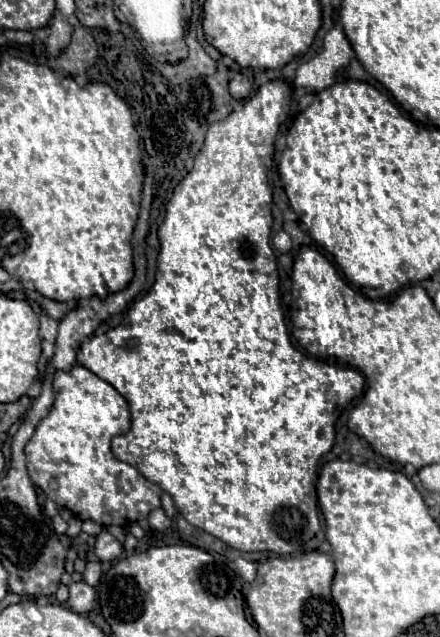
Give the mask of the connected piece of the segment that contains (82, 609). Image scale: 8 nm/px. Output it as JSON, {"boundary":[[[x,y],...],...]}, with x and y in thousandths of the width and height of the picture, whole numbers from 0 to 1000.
{"boundary":[[[191,912],[164,915],[159,922],[159,937],[155,937],[155,953],[173,962],[200,962],[214,953],[214,925],[195,918]]]}

